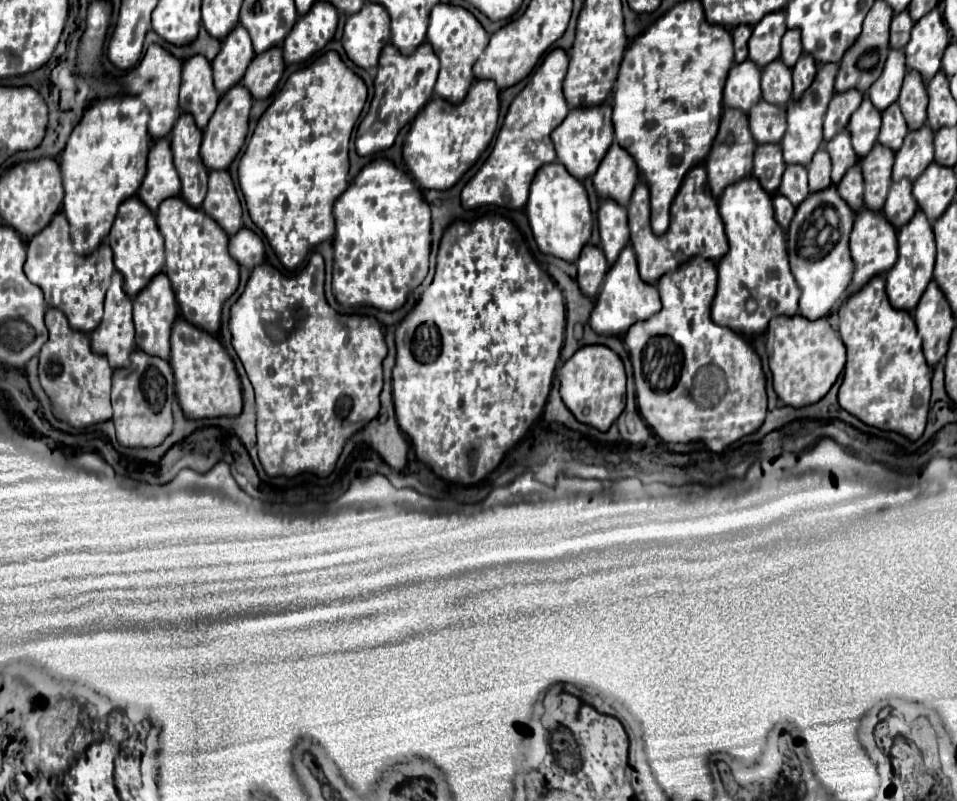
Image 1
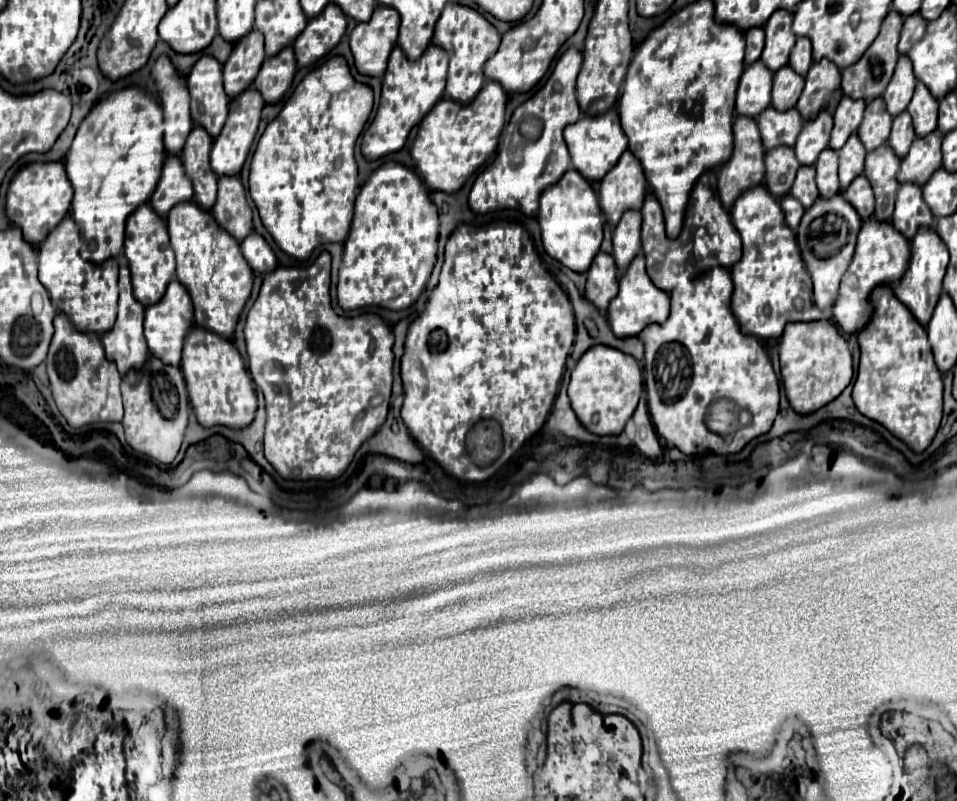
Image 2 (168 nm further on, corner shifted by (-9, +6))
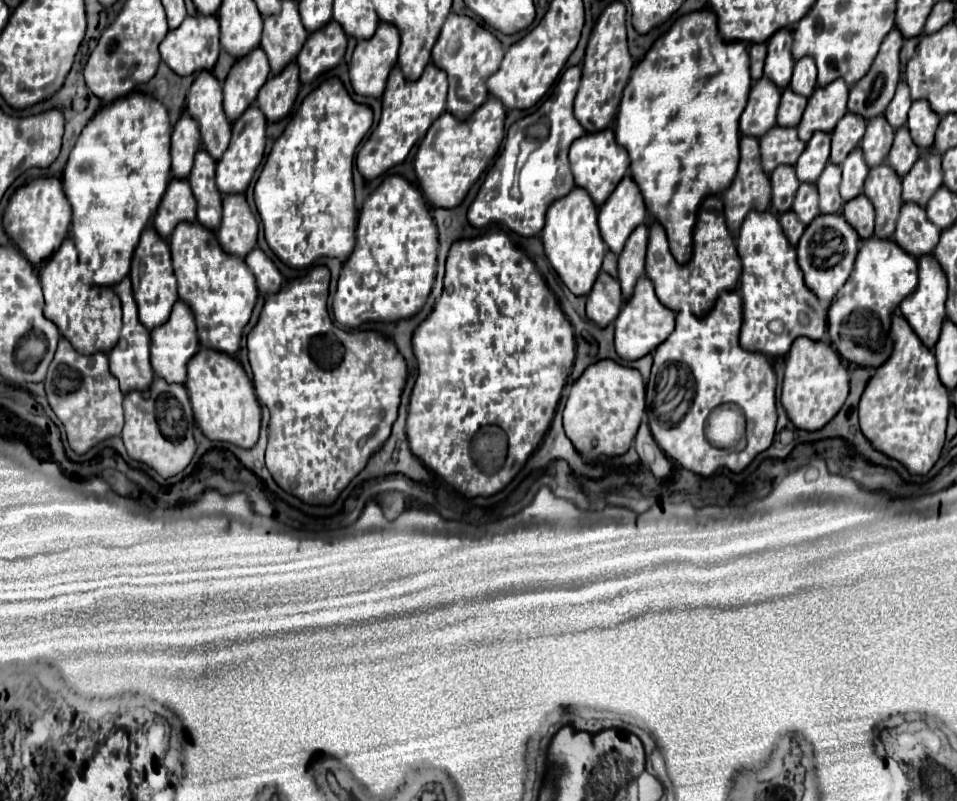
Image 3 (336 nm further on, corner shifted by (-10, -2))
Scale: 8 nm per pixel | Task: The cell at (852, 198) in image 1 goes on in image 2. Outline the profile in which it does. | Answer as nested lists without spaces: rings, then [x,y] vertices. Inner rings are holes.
[[[863,174],[857,176],[849,184],[849,188],[843,192],[843,196],[851,202],[851,206],[859,212],[859,216],[863,220],[867,220],[873,214],[873,210],[875,210],[875,198],[873,198],[873,188],[871,188],[867,176],[863,176]]]

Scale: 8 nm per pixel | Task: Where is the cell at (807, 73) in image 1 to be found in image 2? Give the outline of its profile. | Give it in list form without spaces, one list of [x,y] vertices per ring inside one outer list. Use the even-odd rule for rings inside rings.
[[[831,60],[813,62],[805,76],[805,88],[797,102],[797,110],[803,118],[813,118],[821,108],[835,108],[841,90],[839,90],[841,70]]]

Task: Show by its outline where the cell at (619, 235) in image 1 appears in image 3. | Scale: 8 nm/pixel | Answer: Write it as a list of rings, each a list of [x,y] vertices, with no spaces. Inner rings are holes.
[[[642,224],[630,234],[630,238],[618,258],[618,280],[622,286],[624,300],[632,298],[638,278],[644,276],[646,246],[648,246],[648,228]]]

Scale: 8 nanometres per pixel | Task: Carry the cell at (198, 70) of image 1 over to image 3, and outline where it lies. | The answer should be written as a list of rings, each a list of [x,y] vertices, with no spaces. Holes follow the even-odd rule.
[[[200,72],[186,96],[188,114],[200,124],[204,150],[220,160],[230,142],[230,122],[222,110],[222,84],[212,72]]]

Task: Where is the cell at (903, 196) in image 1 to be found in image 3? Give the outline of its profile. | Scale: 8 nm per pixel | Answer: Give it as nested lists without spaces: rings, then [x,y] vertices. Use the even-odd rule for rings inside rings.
[[[906,202],[900,210],[894,242],[908,254],[920,258],[932,254],[938,238],[940,230],[932,222],[928,222],[926,210],[922,206],[916,206],[914,202]]]

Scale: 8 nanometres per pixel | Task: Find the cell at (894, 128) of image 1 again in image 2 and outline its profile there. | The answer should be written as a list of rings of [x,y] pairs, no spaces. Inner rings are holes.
[[[905,110],[899,116],[893,118],[893,128],[891,128],[891,136],[889,136],[889,146],[895,150],[895,154],[899,158],[903,158],[911,146],[911,142],[915,140],[915,130],[913,130],[913,122],[911,122],[911,114]]]

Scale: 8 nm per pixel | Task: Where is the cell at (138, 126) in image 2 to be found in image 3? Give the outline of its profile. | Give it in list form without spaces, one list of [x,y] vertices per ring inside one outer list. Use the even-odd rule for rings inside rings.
[[[138,92],[106,104],[80,132],[62,174],[62,188],[72,206],[72,240],[80,256],[80,272],[86,286],[116,286],[128,276],[140,232],[150,226],[164,190],[172,180],[170,136],[172,126],[164,104]]]

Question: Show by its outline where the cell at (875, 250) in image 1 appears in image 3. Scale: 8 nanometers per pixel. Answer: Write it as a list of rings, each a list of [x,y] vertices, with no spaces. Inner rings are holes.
[[[876,236],[862,240],[854,270],[848,282],[838,290],[832,306],[828,308],[828,322],[832,324],[830,340],[836,352],[844,360],[862,368],[882,366],[894,348],[894,340],[890,336],[892,314],[898,308],[898,304],[916,290],[916,286],[918,286],[918,260],[912,258],[912,254],[900,250],[900,246],[896,246],[896,242],[892,240],[880,240]],[[846,316],[870,316],[870,344],[880,344],[880,346],[872,348],[848,340],[848,336],[842,334]]]

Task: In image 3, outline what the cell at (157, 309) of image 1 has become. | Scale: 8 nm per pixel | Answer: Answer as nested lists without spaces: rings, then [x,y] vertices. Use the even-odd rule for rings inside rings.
[[[176,302],[172,308],[172,314],[166,324],[158,326],[156,330],[150,332],[152,344],[152,368],[158,378],[164,378],[168,384],[184,384],[186,382],[186,364],[188,360],[198,352],[198,336],[196,336],[196,322],[192,318],[192,312],[184,302]]]

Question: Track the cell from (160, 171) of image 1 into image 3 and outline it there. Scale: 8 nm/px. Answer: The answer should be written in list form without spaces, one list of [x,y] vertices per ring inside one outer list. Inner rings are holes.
[[[174,178],[162,198],[154,228],[162,238],[168,238],[180,222],[196,222],[196,200],[192,198],[188,180]]]

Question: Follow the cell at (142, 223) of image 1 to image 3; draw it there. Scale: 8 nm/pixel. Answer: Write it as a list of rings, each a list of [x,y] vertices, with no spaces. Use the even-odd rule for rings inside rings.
[[[146,228],[140,236],[140,244],[134,250],[134,258],[132,258],[130,280],[132,280],[132,290],[134,290],[136,304],[138,304],[140,322],[148,330],[162,326],[168,320],[168,314],[172,312],[172,306],[178,300],[178,294],[176,294],[176,276],[172,270],[172,258],[170,258],[168,242],[164,238],[160,238],[154,228]]]

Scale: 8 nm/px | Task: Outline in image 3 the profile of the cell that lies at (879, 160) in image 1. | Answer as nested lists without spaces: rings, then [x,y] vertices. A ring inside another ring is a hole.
[[[880,164],[870,170],[866,184],[864,184],[866,198],[876,208],[876,236],[878,238],[892,238],[896,230],[898,212],[902,208],[902,180],[900,176],[888,166]]]

